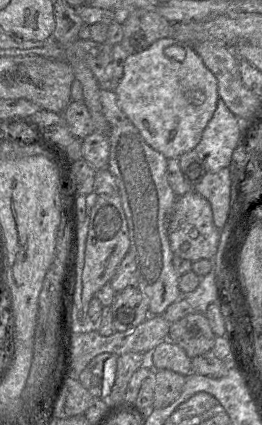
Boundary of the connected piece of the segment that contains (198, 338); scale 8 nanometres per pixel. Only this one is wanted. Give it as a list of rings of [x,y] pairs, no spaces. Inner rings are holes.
[[[193,312],[171,323],[167,339],[179,345],[190,358],[211,351],[216,336],[205,313]]]

